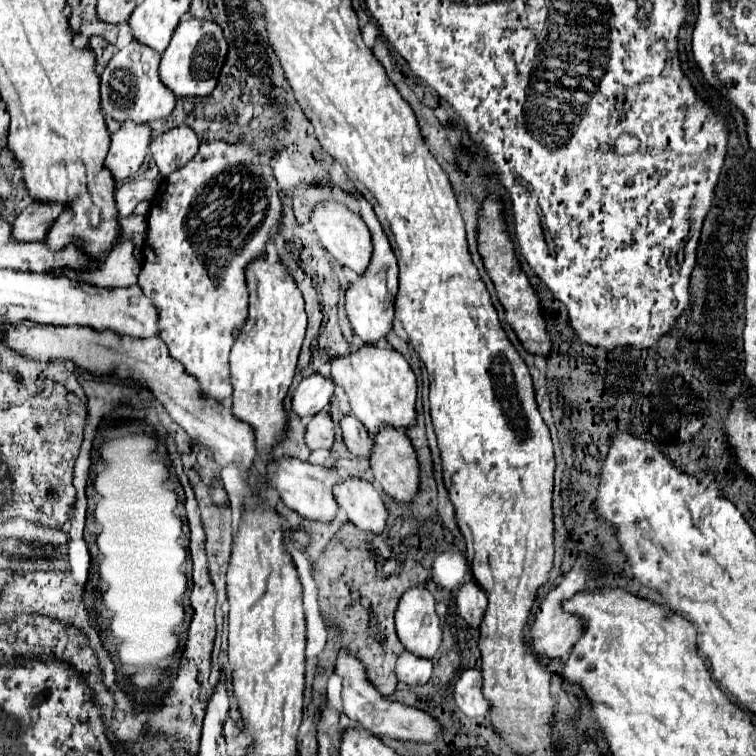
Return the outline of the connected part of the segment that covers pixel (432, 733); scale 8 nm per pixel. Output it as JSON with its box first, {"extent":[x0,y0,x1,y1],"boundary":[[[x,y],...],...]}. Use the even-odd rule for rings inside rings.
{"extent":[334,646,440,742],"boundary":[[[344,646],[338,650],[334,672],[342,678],[342,712],[350,720],[350,724],[360,726],[376,736],[390,736],[412,742],[432,742],[438,738],[440,726],[430,714],[382,696],[374,688],[374,684],[370,684],[366,676],[366,666],[358,658],[354,658]]]}

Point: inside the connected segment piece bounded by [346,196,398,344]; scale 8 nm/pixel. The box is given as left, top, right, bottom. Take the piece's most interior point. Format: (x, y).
(369, 302)

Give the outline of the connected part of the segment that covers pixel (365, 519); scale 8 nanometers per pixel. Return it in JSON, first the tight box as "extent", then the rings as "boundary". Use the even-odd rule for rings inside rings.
{"extent":[334,478,388,534],"boundary":[[[348,478],[342,484],[334,486],[334,496],[338,506],[346,510],[350,522],[356,528],[372,534],[384,532],[388,510],[382,502],[380,492],[372,484],[360,478]]]}

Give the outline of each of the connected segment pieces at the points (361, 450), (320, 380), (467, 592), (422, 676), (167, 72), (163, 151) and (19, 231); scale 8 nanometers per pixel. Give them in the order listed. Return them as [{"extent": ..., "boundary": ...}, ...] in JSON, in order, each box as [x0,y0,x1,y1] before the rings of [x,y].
[{"extent":[342,416,372,458],"boundary":[[[346,416],[342,422],[342,436],[344,436],[344,442],[348,446],[348,450],[356,456],[364,456],[364,458],[370,458],[370,452],[372,452],[372,436],[366,432],[364,424],[358,422],[356,418],[352,416]]]},{"extent":[292,374,334,418],"boundary":[[[312,374],[298,384],[292,396],[292,410],[300,418],[306,418],[306,416],[310,418],[330,402],[332,394],[334,394],[334,382],[320,374]]]},{"extent":[456,582,488,628],"boundary":[[[466,582],[458,588],[458,594],[456,594],[456,606],[458,606],[458,614],[474,628],[478,628],[478,624],[482,622],[482,616],[484,616],[484,610],[488,606],[488,600],[486,600],[486,594],[484,590],[474,582]]]},{"extent":[396,652,432,686],"boundary":[[[402,652],[396,664],[398,682],[408,686],[422,686],[430,680],[432,674],[432,660],[414,656],[412,652]]]},{"extent":[160,16,228,98],"boundary":[[[188,16],[178,24],[178,28],[174,30],[174,36],[170,40],[170,46],[162,54],[160,80],[178,98],[208,96],[216,88],[226,54],[228,54],[228,42],[222,34],[222,28],[212,20],[200,20],[200,18]]]},{"extent":[150,126,200,176],"boundary":[[[178,126],[154,138],[150,142],[150,152],[160,174],[168,176],[174,170],[182,168],[190,158],[194,158],[194,154],[198,152],[198,144],[200,140],[190,126]]]},{"extent":[14,202,62,242],"boundary":[[[32,202],[14,220],[14,238],[20,242],[34,242],[46,238],[46,228],[54,224],[54,218],[62,214],[62,204],[50,206],[42,202]]]}]

